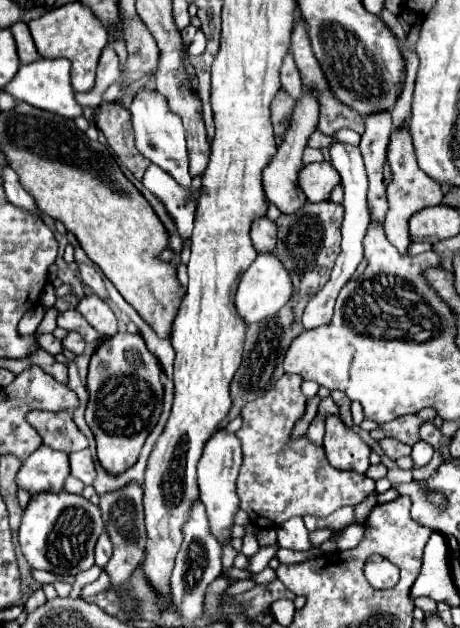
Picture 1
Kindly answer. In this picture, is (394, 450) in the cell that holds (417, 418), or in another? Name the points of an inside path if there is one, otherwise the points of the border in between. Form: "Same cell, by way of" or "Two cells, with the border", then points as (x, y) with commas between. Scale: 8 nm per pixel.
Two cells, with the border (379, 442), (386, 437), (393, 437), (398, 439), (398, 441), (402, 441), (402, 443), (406, 443), (406, 445), (413, 446)

